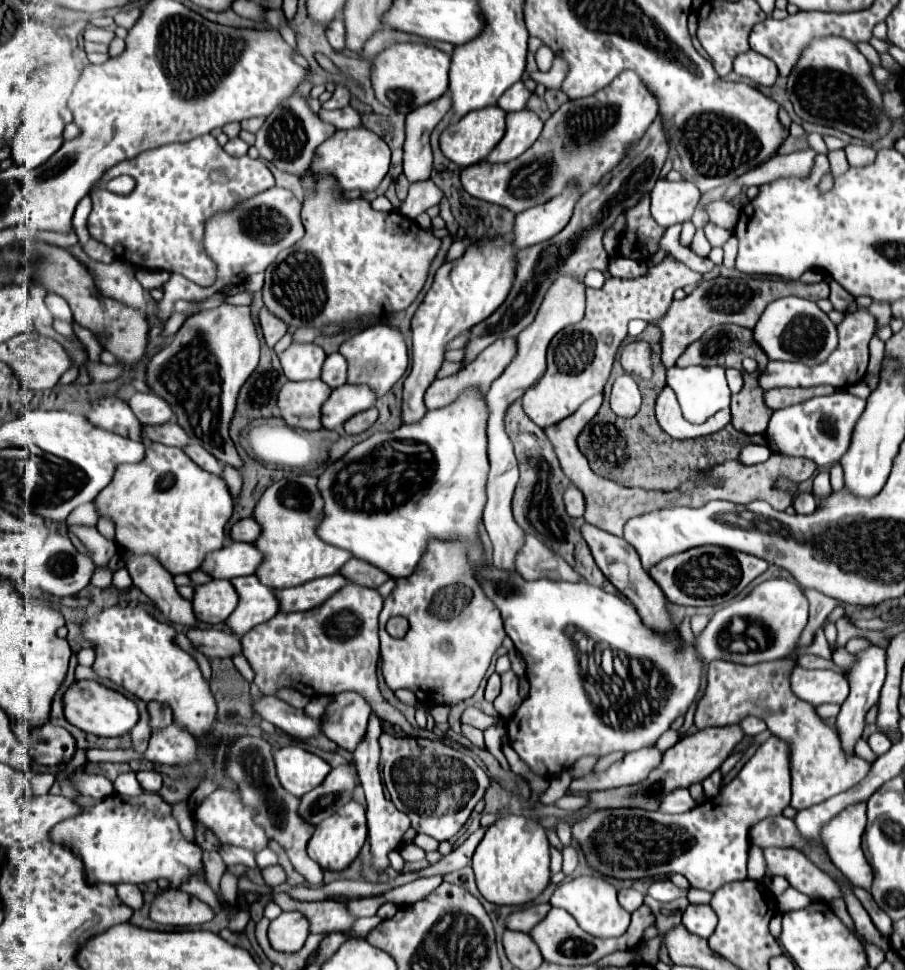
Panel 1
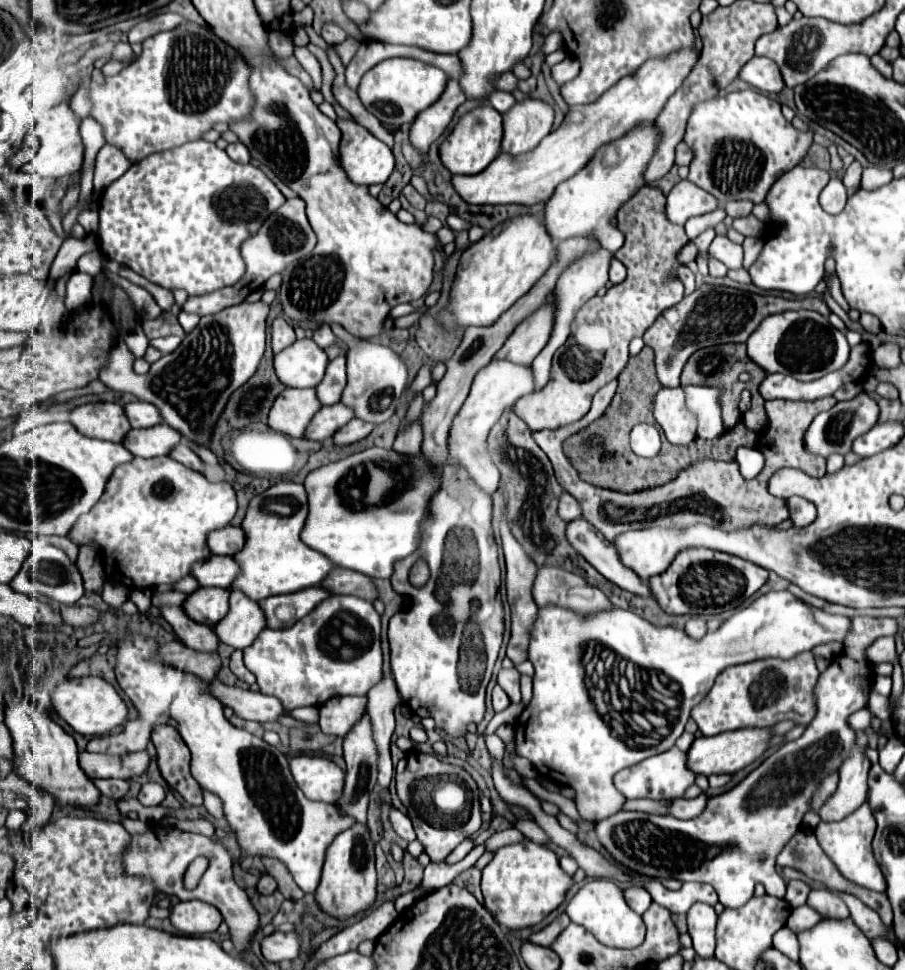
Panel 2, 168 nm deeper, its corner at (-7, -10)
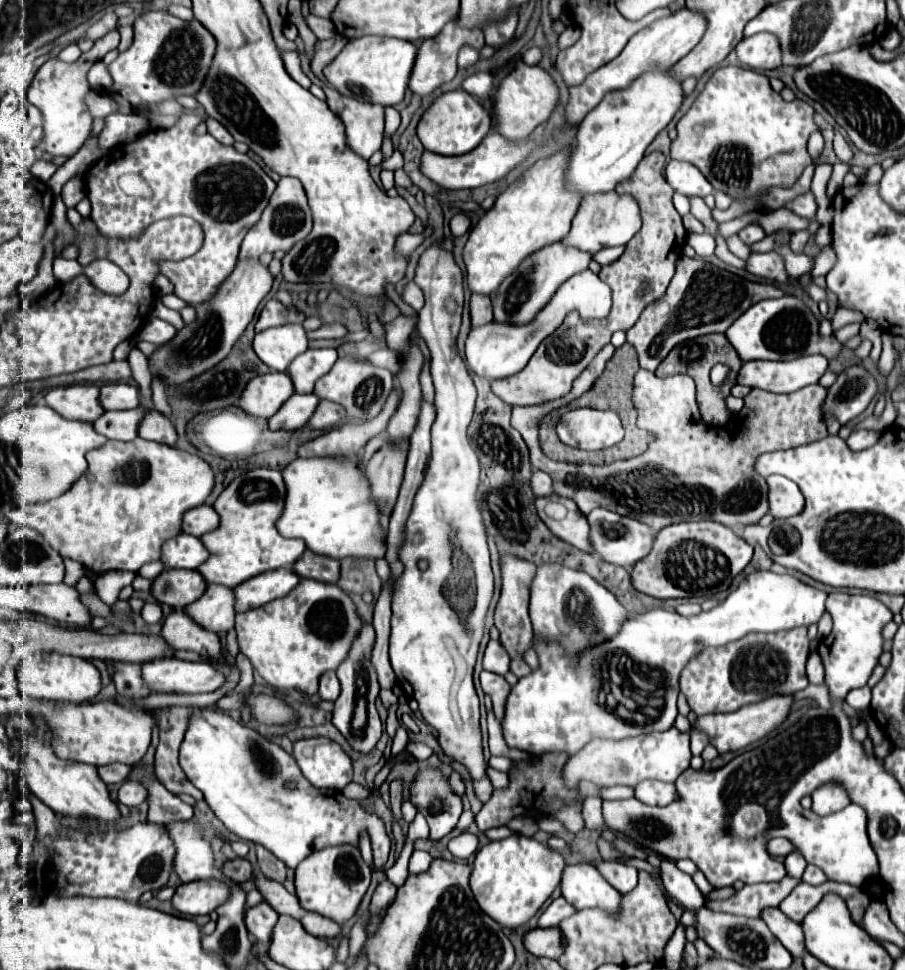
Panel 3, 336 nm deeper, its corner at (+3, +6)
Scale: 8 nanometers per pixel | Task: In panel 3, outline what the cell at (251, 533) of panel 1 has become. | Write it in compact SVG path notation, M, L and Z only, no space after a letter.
M196 506L190 508L188 512L184 512L184 520L182 520L182 532L192 534L192 536L202 536L210 530L218 528L218 514L212 506Z

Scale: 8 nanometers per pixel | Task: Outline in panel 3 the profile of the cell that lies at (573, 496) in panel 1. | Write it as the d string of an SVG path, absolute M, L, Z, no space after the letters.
M534 470L532 472L530 484L532 484L534 496L550 496L552 494L552 480L550 480L548 474L544 474L540 470Z

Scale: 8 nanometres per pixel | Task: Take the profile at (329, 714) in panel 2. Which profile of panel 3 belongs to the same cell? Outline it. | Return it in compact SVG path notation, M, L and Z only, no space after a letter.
M328 672L324 674L324 678L320 678L320 696L322 700L336 700L338 694L340 694L340 684L338 684L338 678L334 672Z

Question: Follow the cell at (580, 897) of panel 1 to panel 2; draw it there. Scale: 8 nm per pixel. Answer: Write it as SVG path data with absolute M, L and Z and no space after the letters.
M590 880L586 882L576 896L568 902L566 914L572 922L586 926L588 932L594 934L594 938L606 946L612 948L634 948L640 946L646 934L642 916L632 912L624 900L622 890L612 880Z

